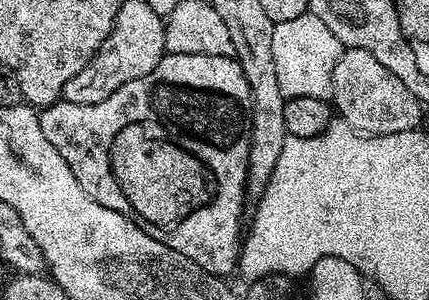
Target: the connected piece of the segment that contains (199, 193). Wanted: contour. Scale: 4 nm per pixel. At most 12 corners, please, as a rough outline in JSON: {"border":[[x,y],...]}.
{"border":[[164,54],[39,125],[98,204],[237,268],[251,91]]}

